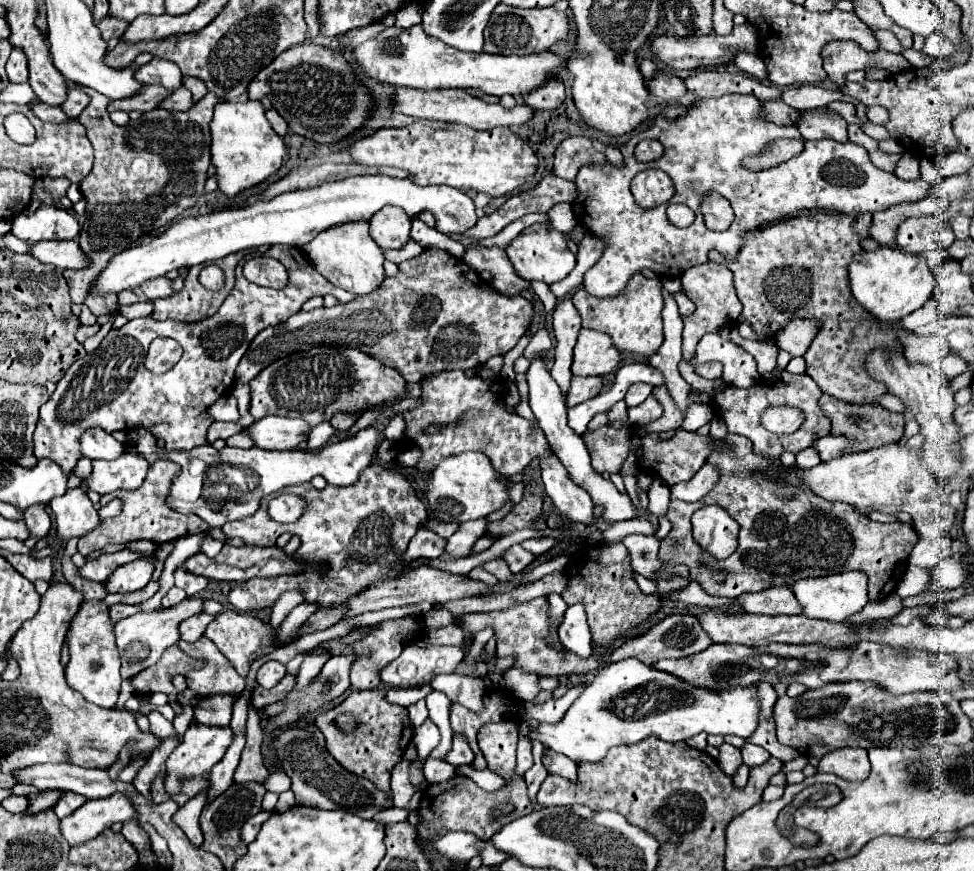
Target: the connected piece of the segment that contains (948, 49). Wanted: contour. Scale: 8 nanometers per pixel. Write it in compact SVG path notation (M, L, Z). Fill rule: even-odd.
M934 32L932 36L926 38L926 44L924 44L922 52L924 52L926 56L930 56L930 58L946 58L946 56L952 54L952 48L954 48L954 46L948 42L948 38L946 38L944 34Z

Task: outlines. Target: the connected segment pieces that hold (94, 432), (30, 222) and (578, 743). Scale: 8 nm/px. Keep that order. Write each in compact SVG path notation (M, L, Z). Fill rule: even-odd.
M88 428L80 436L80 452L86 458L104 458L104 460L116 460L124 454L126 444L118 442L112 434L108 434L102 428Z
M40 206L32 214L20 214L12 220L12 232L20 240L76 240L80 222L74 214L58 206Z
M626 658L626 660L614 662L606 668L602 668L596 674L596 678L584 688L584 692L574 700L574 704L568 708L568 712L564 714L564 718L560 722L538 724L538 728L528 732L528 738L538 740L548 750L566 754L574 762L586 762L586 760L598 762L608 754L610 748L622 746L622 744L636 744L642 738L650 738L650 736L662 738L666 742L682 742L700 732L722 734L722 736L736 734L736 736L748 738L756 730L758 718L760 718L760 698L758 698L758 690L754 684L732 686L732 688L724 688L724 690L708 690L708 688L694 686L690 682L684 682L682 678L676 678L674 674L666 674L652 666L646 666L644 662L638 662L636 658ZM630 692L638 692L638 696L642 698L642 706L638 708L638 714L640 714L638 718L636 716L620 716L620 712L614 708L614 704L610 708L610 702L614 702L618 696L624 696Z

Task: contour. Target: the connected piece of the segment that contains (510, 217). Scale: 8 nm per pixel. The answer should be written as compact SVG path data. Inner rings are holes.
M544 176L534 188L510 196L506 204L502 204L494 214L480 218L476 226L466 232L466 236L476 240L496 236L504 226L530 212L548 212L554 204L574 202L574 198L576 198L574 182L556 176Z

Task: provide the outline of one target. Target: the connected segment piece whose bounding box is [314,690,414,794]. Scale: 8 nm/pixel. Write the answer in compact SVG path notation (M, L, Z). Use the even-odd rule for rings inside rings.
M354 690L332 710L318 714L314 722L326 736L326 748L346 770L370 778L380 790L390 794L390 770L402 760L406 746L414 738L414 726L406 708L388 704L384 700L384 690ZM342 712L352 712L358 718L360 728L354 734L344 734L334 726L334 718Z

